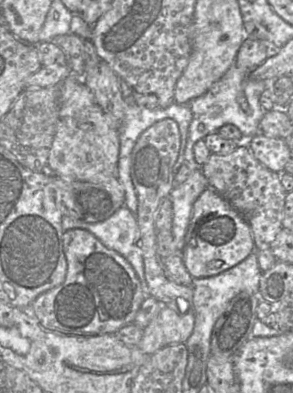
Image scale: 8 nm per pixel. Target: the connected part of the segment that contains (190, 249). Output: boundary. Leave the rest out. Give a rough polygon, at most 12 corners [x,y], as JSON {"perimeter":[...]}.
{"perimeter":[[207,187],[180,253],[193,279],[255,251],[249,224]]}

